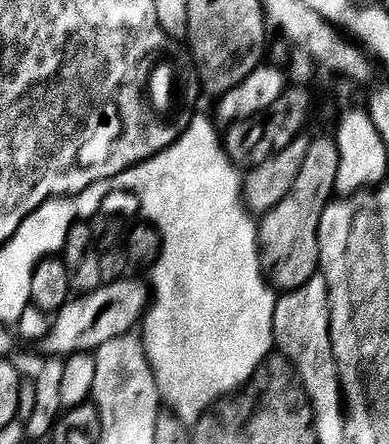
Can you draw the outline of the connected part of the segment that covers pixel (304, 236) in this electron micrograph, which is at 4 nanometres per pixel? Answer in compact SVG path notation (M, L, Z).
M329 136L318 137L306 145L304 163L286 199L261 218L258 244L262 254L262 271L275 290L299 289L319 272L320 243L318 228L326 206L335 196L336 175L340 167L337 143Z

